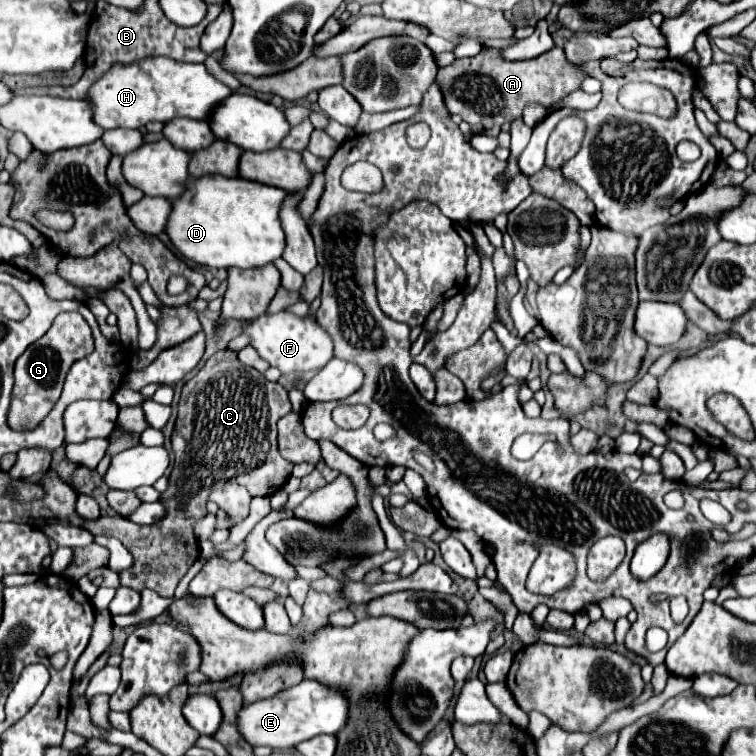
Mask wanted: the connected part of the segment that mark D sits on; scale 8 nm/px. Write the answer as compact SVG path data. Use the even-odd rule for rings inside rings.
M226 176L194 178L188 180L186 190L172 200L172 214L168 216L166 234L184 258L208 268L230 268L230 266L254 268L260 264L268 264L280 258L284 250L286 236L278 218L278 210L284 196L286 196L284 190L252 180L226 178Z

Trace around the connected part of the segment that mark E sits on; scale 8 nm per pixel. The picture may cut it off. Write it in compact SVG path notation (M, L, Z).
M304 678L300 684L274 694L268 700L258 700L242 706L236 714L236 728L252 746L270 746L274 750L294 748L298 742L318 734L336 734L348 718L348 700L338 692L322 686L316 680Z

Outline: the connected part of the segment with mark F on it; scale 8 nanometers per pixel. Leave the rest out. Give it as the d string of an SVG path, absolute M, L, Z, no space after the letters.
M278 312L278 314L262 314L258 316L256 320L250 320L246 322L246 328L244 328L244 334L248 334L252 338L252 346L260 352L260 356L264 360L270 362L270 366L278 368L282 374L306 374L310 370L320 370L324 368L330 358L332 358L332 338L324 332L324 328L320 328L316 322L312 320L304 320L304 318L298 318L294 314L288 314L288 312Z

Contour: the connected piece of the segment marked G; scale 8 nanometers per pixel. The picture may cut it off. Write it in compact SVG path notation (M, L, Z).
M64 312L60 314L52 328L32 346L26 348L26 352L16 360L16 384L12 394L12 406L10 406L10 426L12 428L34 428L36 422L40 422L46 412L52 410L52 404L60 398L62 384L66 378L68 368L78 360L94 350L94 338L88 322L78 312Z

